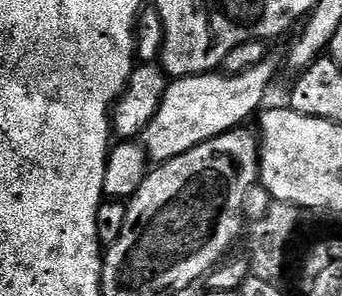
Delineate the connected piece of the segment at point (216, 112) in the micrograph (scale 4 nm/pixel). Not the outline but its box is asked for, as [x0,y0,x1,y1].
[141,60,275,164]

